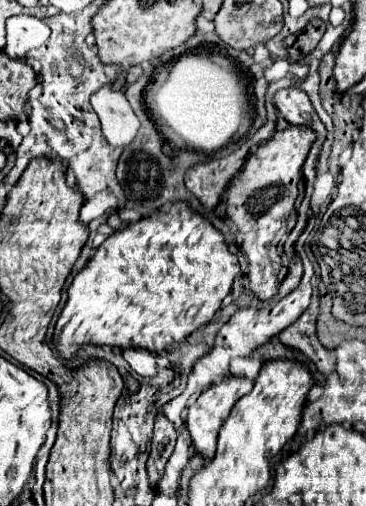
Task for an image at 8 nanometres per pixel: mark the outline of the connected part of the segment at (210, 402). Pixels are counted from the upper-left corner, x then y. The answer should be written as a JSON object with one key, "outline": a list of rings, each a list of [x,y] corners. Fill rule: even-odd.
{"outline":[[[227,377],[225,381],[219,381],[217,385],[211,385],[209,389],[205,389],[197,401],[189,407],[187,419],[185,419],[185,427],[191,433],[193,445],[195,449],[205,457],[205,459],[213,459],[215,455],[215,447],[217,447],[217,433],[221,429],[221,425],[225,423],[225,419],[229,417],[233,405],[253,389],[253,381],[245,379],[245,377]]]}

